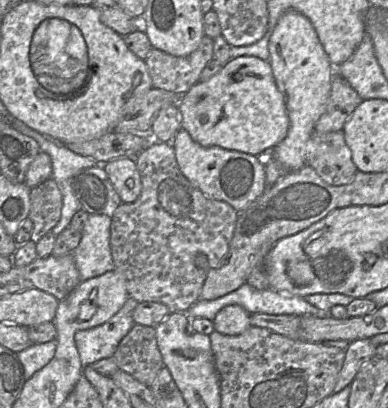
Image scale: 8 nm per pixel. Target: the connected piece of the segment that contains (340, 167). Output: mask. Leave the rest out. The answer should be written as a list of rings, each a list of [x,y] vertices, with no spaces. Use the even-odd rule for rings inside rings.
[[[313,131],[306,147],[306,164],[328,185],[350,184],[358,171],[346,145],[343,131]]]

